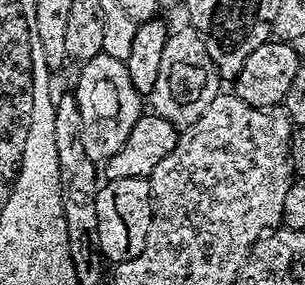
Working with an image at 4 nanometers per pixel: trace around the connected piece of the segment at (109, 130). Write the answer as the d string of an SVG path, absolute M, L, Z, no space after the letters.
M104 54L84 61L80 65L81 73L77 76L75 95L79 102L79 115L83 118L83 147L92 160L104 162L127 142L131 126L143 114L143 97L131 86L131 74L127 74L124 60L111 58Z

